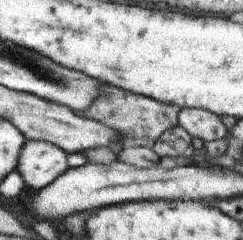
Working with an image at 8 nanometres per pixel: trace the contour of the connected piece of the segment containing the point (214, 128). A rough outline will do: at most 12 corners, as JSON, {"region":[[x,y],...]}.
{"region":[[182,107],[177,124],[202,142],[223,138],[218,116]]}

